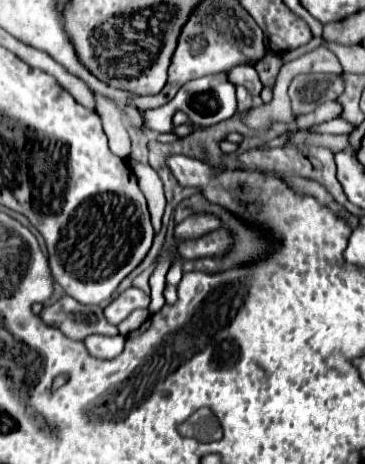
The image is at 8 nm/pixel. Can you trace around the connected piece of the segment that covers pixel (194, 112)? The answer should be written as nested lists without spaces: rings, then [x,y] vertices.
[[[227,74],[191,80],[167,104],[169,116],[177,110],[183,110],[195,126],[219,124],[237,110],[235,86],[227,80]]]

